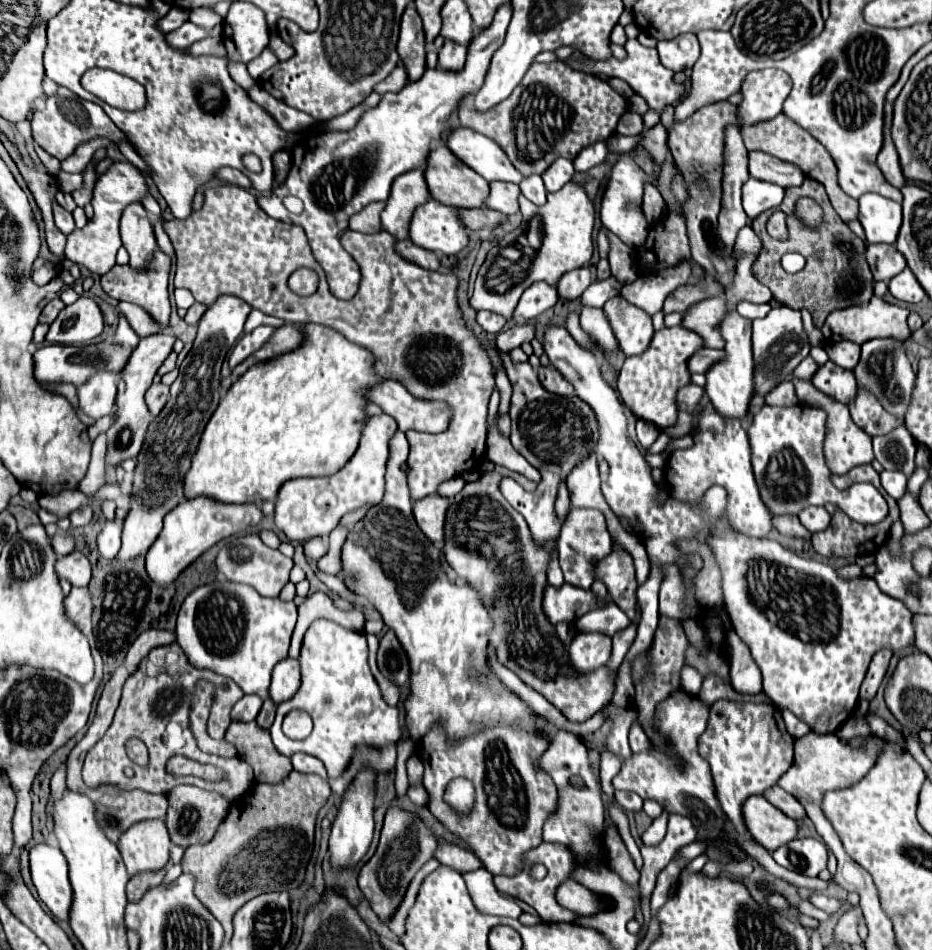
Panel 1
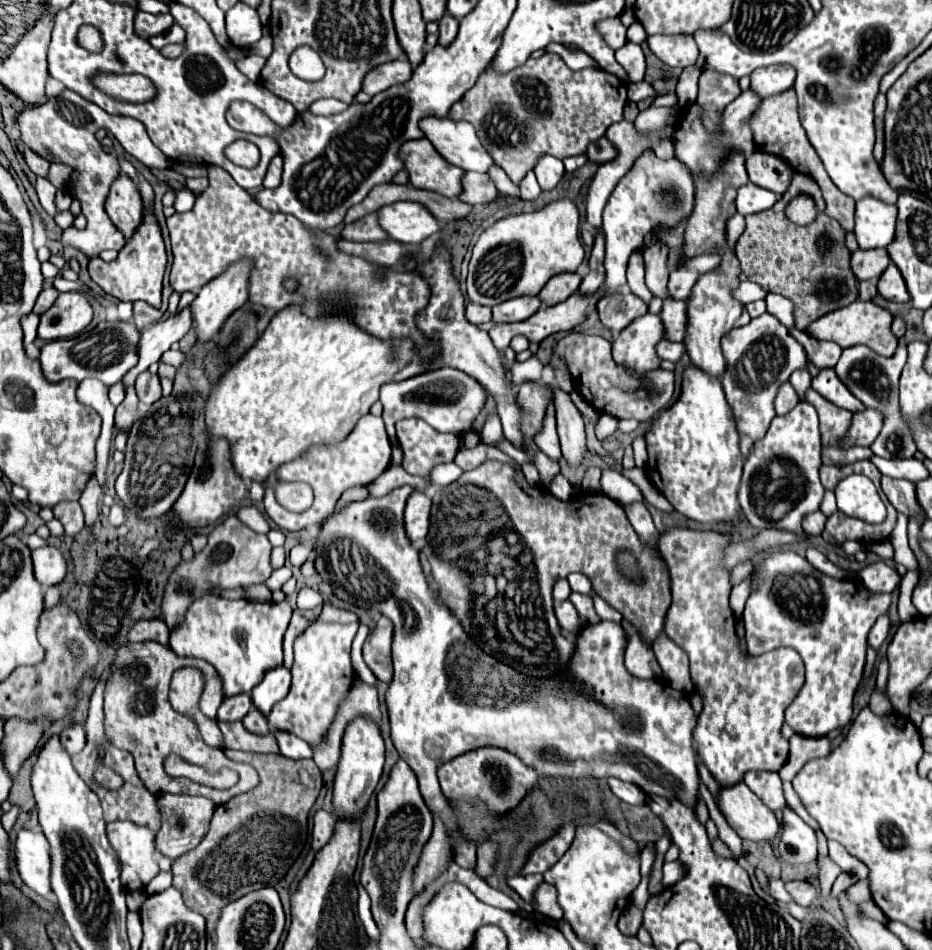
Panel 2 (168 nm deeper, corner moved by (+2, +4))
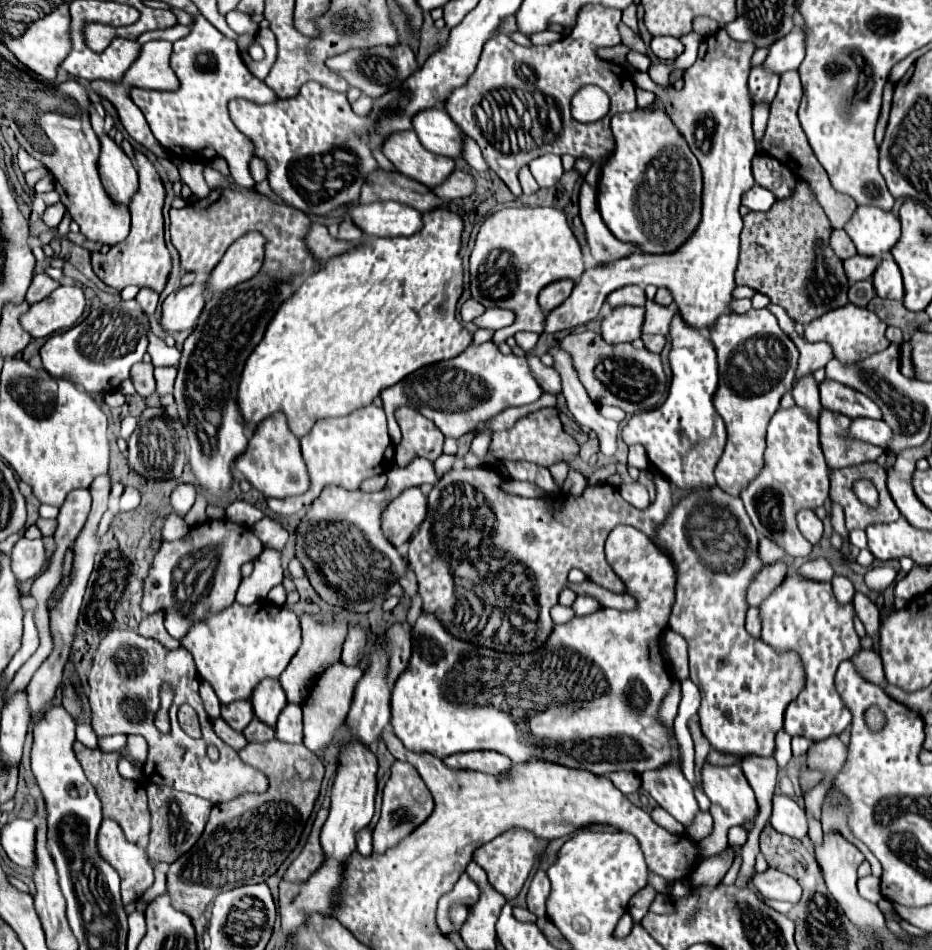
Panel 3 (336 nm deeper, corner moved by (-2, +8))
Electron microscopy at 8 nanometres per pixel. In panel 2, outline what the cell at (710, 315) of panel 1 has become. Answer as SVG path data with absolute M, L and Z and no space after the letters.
M666 299L662 307L662 323L666 327L666 339L668 341L684 341L688 335L688 301L676 301Z

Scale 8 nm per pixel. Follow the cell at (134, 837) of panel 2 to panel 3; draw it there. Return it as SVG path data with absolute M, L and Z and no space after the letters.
M110 819L102 821L96 841L100 857L108 861L122 879L122 903L134 903L154 883L152 863L146 851L134 843L128 843L118 823Z

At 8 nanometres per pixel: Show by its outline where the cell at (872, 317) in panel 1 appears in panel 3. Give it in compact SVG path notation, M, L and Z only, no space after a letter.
M852 303L844 305L844 307L838 307L838 309L832 309L828 311L826 315L814 319L812 323L806 325L804 329L804 339L810 341L810 343L828 343L834 351L834 357L844 363L844 365L850 365L850 363L858 363L858 361L864 361L866 357L878 353L878 351L884 351L890 343L888 339L884 337L884 331L886 331L886 323L880 321L876 317L876 313L864 309L864 307L856 307Z

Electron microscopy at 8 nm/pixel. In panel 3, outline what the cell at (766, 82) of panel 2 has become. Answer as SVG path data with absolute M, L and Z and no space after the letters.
M800 29L790 31L782 39L774 41L770 47L770 55L766 59L766 67L774 73L784 73L790 69L798 69L804 59L804 33Z

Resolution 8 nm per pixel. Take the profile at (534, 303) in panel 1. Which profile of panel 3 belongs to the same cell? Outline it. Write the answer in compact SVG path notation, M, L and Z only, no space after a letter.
M492 307L492 309L486 309L480 317L476 317L476 319L474 319L474 325L480 327L480 329L498 331L498 329L502 329L502 327L508 327L512 321L514 321L514 313L502 311L502 309L498 309L498 307Z

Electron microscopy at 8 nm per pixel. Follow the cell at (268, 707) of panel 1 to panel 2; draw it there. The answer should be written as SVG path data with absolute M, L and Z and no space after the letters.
M252 707L252 711L242 719L244 727L252 733L258 733L258 735L264 735L268 733L268 723L266 723L266 717L262 711L258 711L256 707Z

